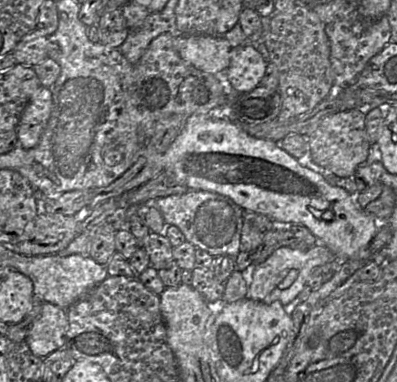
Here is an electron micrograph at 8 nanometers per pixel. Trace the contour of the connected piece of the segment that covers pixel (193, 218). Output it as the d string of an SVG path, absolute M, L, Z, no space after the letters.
M188 190L182 194L160 197L154 204L165 223L177 226L186 241L195 248L202 249L213 257L229 255L235 258L240 252L244 209L231 198L211 191Z

